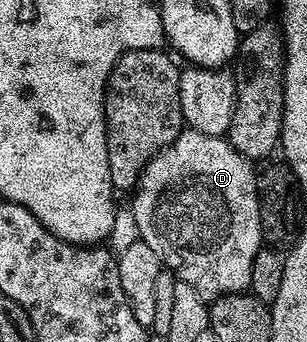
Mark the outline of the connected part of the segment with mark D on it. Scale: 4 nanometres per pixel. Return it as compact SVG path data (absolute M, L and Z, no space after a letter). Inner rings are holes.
M183 129L172 143L148 161L130 208L138 223L140 240L150 246L158 260L179 281L190 284L198 296L211 304L223 294L243 294L250 284L254 256L262 248L264 233L260 223L260 187L251 161L236 151L227 137L206 136L197 130Z

